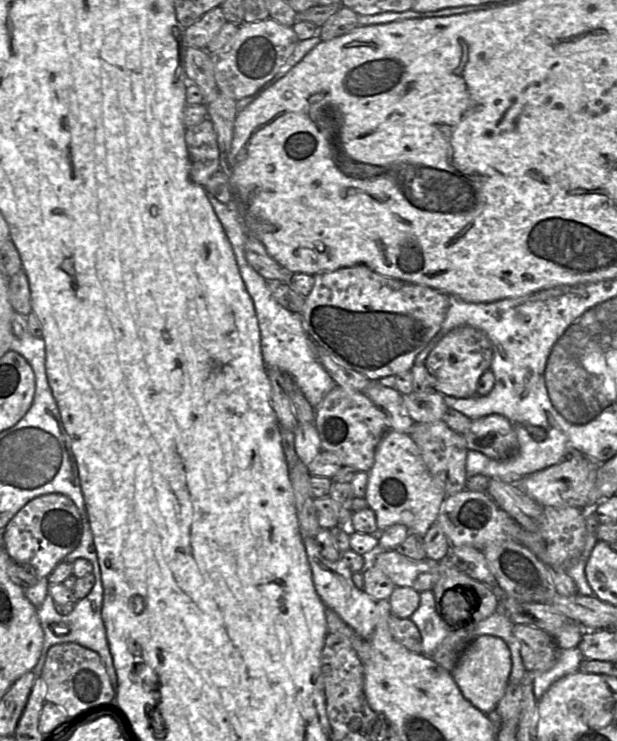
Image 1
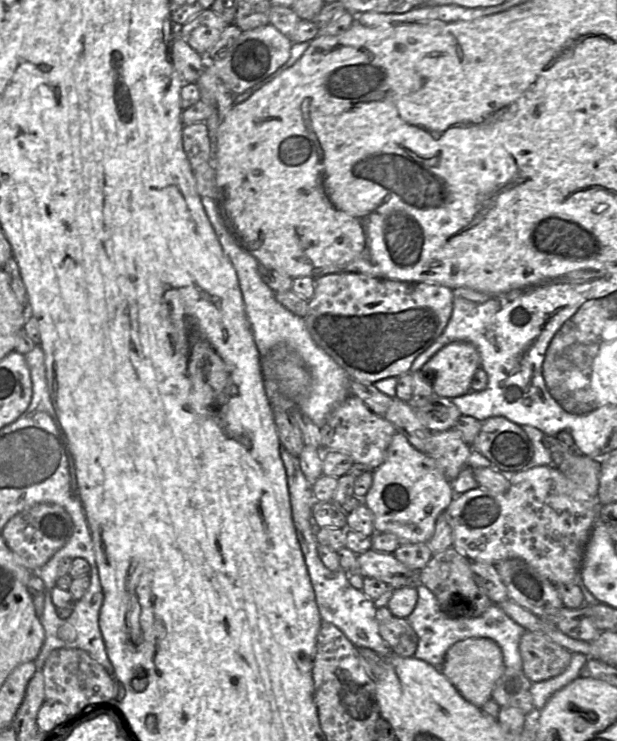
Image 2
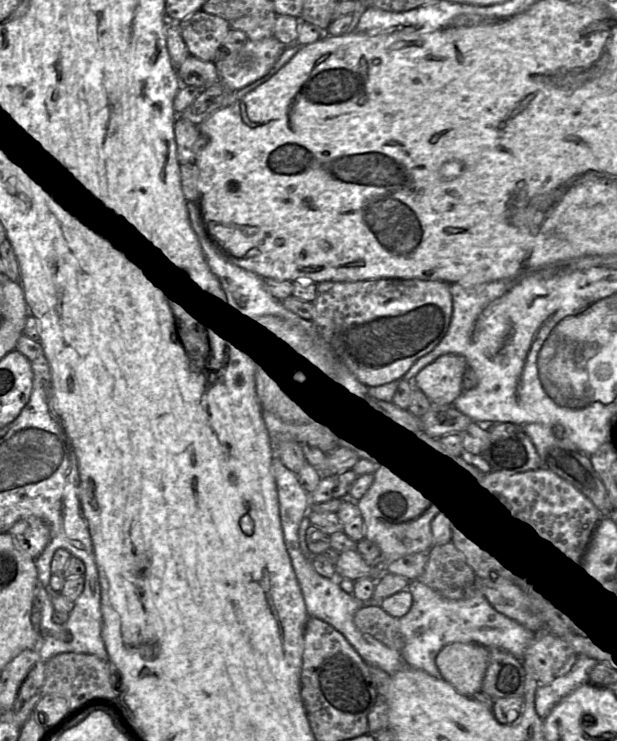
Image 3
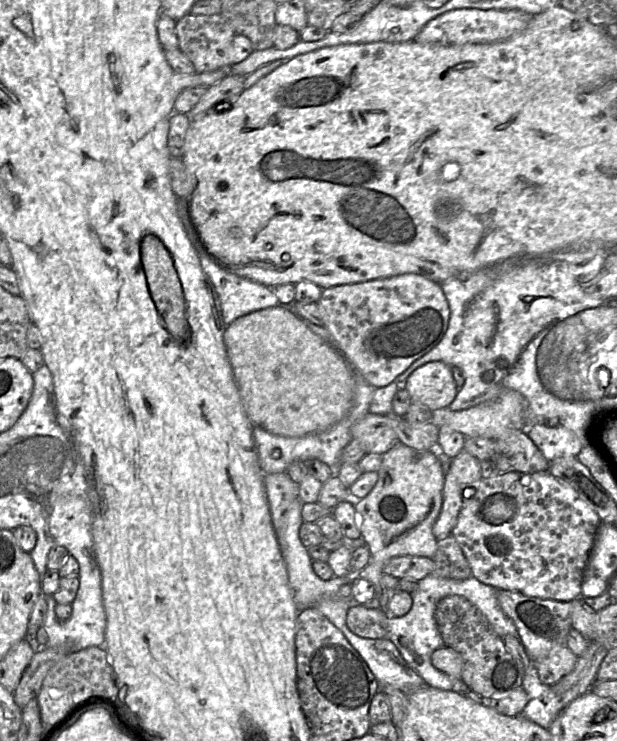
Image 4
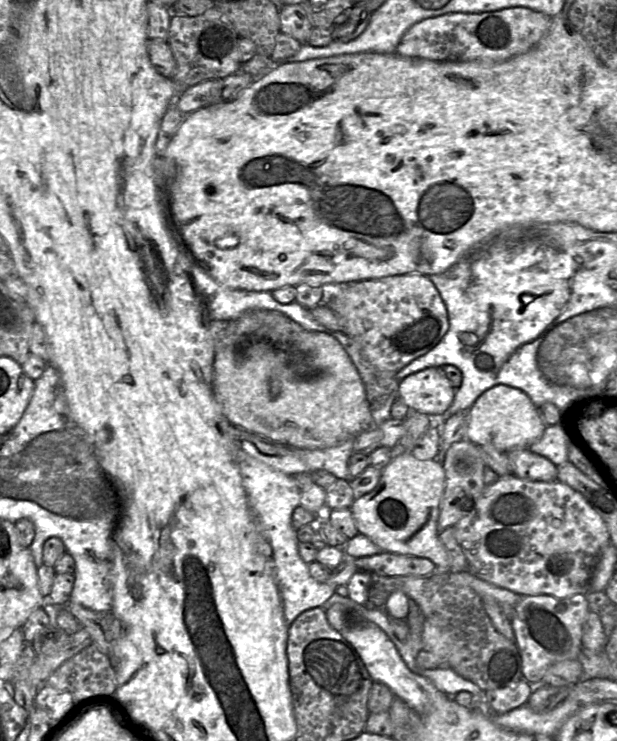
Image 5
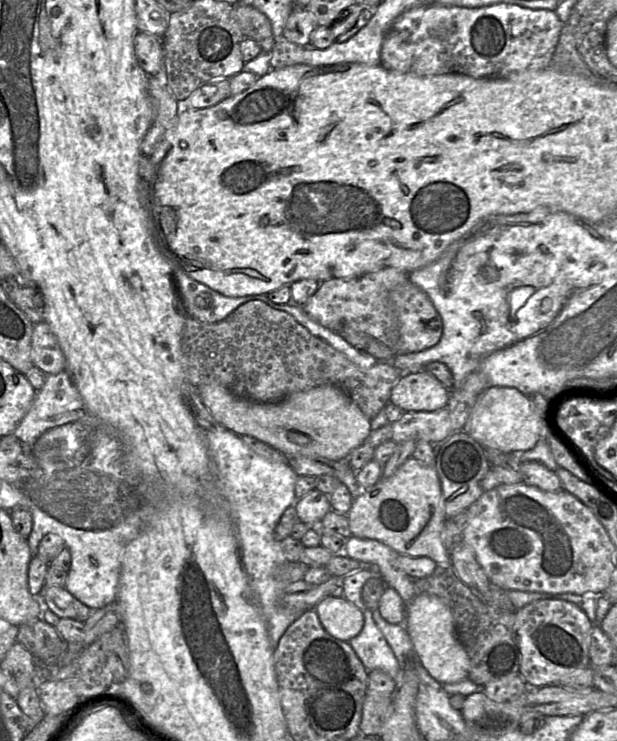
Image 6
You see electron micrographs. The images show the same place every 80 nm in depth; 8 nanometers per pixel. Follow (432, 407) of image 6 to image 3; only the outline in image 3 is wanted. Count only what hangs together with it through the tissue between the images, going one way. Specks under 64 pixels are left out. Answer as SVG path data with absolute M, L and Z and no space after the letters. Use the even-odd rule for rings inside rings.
M444 354L423 367L414 378L430 401L437 405L453 404L463 392L466 359L459 354Z

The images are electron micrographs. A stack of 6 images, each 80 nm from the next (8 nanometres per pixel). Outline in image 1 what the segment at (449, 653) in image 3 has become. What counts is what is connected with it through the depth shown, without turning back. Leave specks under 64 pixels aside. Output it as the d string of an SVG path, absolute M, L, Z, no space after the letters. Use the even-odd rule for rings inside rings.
M491 635L472 640L450 672L463 696L484 714L496 709L504 696L512 670L511 652L505 641Z

